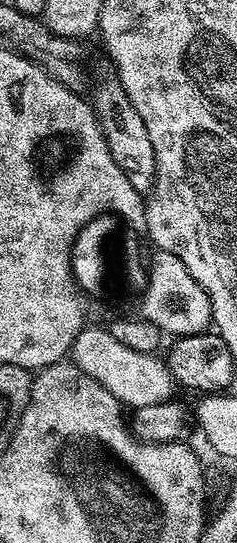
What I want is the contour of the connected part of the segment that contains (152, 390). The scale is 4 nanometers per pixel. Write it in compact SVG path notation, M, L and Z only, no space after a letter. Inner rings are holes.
M84 328L79 332L72 351L74 365L79 366L89 378L95 378L104 389L112 392L112 396L116 396L119 402L130 408L151 406L171 397L172 379L161 357L124 348L124 344L118 343L116 336L112 336L109 329L90 329Z

